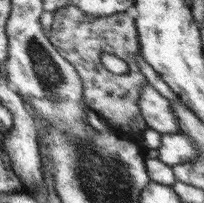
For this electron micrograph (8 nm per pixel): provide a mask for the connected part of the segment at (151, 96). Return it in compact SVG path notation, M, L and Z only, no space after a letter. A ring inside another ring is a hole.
M147 82L141 87L138 106L148 128L157 130L161 135L179 132L171 102L161 96L151 83Z

